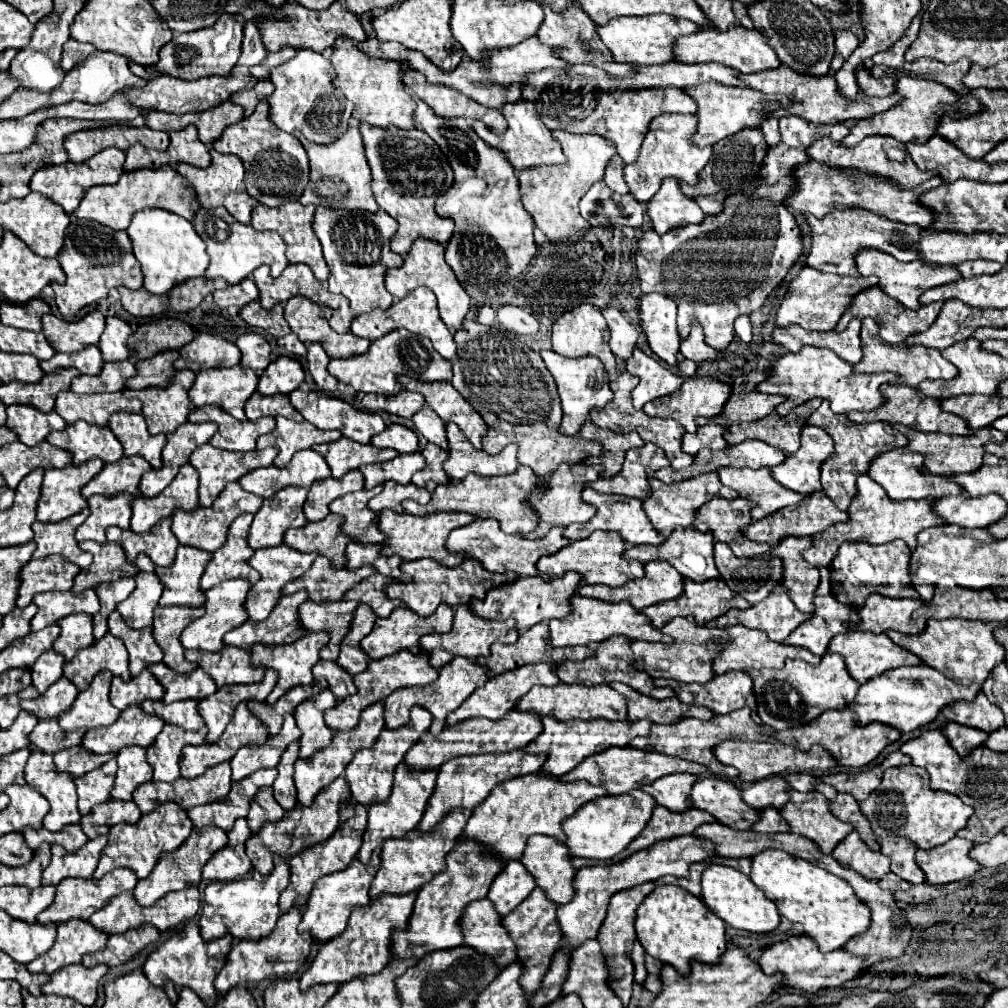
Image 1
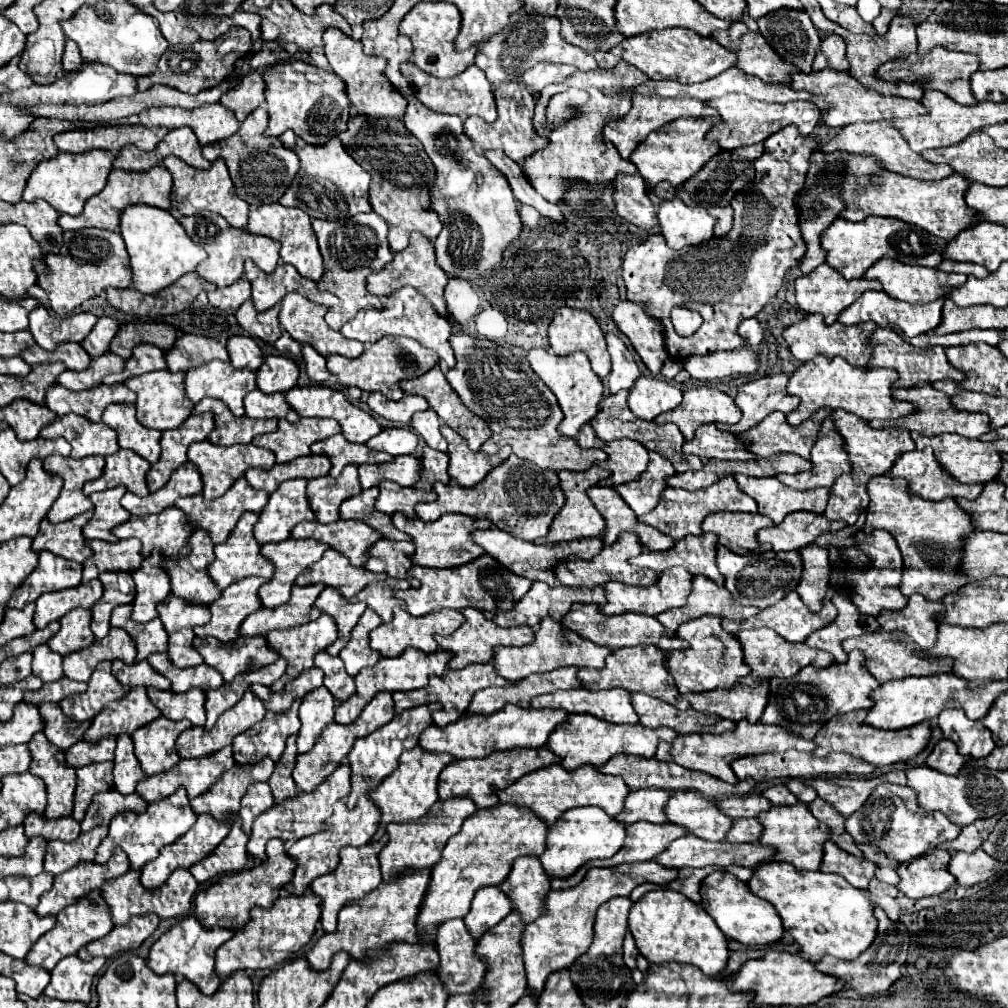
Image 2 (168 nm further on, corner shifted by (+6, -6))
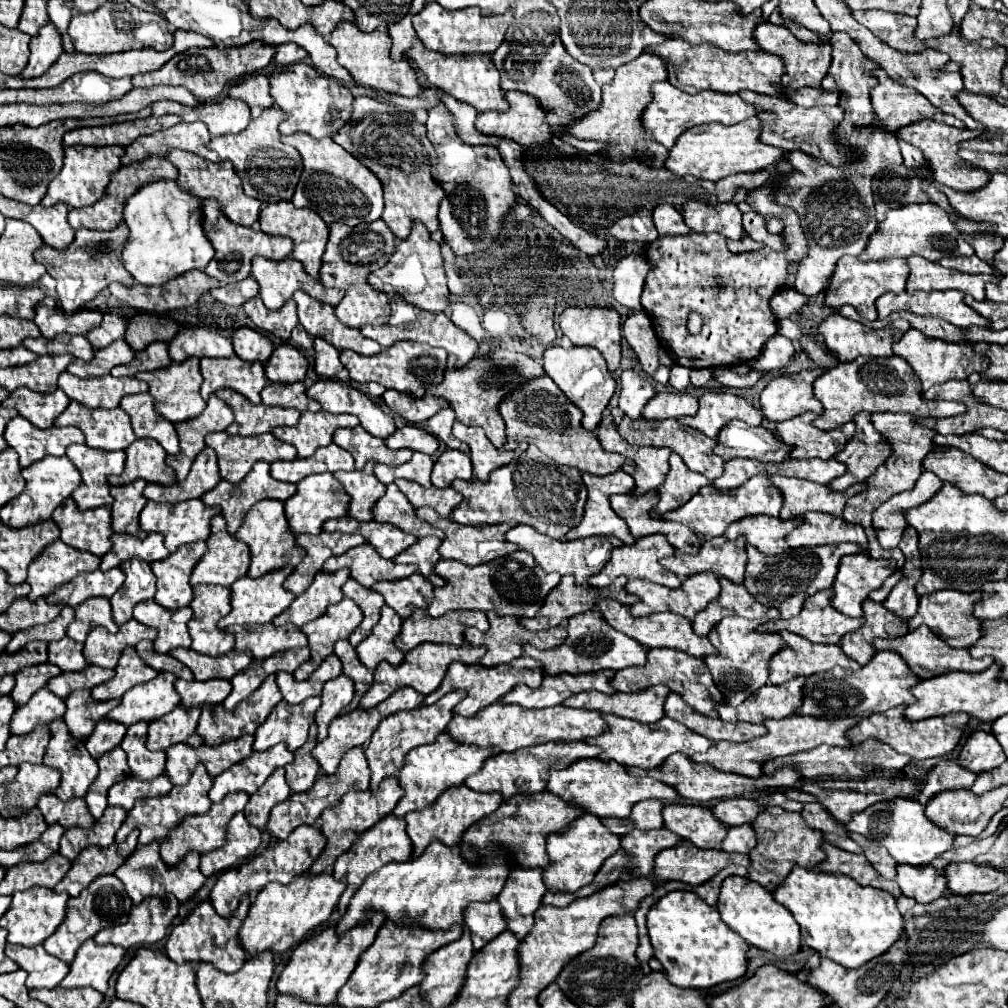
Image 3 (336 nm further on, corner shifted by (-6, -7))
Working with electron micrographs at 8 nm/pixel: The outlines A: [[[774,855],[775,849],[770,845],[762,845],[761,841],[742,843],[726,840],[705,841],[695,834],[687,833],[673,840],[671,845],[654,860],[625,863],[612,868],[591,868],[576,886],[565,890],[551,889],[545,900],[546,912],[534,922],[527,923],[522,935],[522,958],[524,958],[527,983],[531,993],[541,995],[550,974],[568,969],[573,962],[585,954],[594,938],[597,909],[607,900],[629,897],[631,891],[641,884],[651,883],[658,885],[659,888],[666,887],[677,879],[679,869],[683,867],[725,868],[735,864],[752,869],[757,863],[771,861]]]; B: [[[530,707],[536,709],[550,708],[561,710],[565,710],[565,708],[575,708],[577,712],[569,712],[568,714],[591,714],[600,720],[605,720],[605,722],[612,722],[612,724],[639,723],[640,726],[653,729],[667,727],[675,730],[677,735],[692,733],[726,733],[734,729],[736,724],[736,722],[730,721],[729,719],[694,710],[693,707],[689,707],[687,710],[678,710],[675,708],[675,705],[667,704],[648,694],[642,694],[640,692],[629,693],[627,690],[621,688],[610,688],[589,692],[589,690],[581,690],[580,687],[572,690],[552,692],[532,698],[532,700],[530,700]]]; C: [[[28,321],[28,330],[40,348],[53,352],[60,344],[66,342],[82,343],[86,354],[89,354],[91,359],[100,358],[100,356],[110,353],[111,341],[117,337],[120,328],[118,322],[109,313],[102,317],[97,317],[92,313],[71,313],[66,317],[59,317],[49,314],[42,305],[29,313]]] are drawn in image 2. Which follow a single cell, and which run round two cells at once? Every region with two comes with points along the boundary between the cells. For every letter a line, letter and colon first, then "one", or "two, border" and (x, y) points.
A: two, border (654, 859), (666, 867), (676, 867), (678, 869)
B: two, border (630, 693), (632, 708), (638, 716), (639, 722)
C: two, border (98, 317), (92, 330), (82, 342)

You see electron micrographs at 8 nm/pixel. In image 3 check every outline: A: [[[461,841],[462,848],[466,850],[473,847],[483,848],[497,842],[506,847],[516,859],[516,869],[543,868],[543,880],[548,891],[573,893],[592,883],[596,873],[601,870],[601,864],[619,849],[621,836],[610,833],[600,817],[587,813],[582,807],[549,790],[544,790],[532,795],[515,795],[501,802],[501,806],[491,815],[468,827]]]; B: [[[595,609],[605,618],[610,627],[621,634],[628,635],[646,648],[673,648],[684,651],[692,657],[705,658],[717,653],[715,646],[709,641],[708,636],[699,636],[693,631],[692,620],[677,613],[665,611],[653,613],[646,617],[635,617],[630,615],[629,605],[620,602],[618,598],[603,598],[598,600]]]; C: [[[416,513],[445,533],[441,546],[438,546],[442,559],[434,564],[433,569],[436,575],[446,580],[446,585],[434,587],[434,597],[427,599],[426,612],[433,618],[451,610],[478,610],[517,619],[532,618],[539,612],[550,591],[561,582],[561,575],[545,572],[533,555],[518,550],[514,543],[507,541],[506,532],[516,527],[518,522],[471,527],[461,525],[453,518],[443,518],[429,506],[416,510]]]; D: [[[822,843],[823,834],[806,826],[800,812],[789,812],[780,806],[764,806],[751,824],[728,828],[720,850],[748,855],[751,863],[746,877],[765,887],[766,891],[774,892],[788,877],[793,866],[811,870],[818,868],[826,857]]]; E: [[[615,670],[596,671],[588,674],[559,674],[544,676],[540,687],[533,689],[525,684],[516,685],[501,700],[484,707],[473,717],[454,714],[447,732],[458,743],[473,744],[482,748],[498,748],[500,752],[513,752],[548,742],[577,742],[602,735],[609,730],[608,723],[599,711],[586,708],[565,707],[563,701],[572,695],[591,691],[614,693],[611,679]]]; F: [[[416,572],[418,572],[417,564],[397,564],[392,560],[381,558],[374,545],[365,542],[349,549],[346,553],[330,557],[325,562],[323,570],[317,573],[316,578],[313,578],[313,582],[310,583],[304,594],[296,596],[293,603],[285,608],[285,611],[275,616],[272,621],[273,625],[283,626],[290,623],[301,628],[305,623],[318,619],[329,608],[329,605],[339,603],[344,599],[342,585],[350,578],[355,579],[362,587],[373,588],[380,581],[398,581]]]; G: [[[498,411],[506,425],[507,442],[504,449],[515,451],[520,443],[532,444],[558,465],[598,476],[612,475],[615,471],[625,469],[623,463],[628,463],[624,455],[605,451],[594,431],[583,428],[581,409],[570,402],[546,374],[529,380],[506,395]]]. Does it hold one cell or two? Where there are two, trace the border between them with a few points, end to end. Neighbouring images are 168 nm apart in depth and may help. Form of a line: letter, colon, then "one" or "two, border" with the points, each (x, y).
A: two, border (585, 812), (563, 828), (552, 831), (547, 836), (545, 839), (547, 863), (544, 868)
B: one
C: two, border (517, 550), (474, 565), (465, 564), (455, 559), (442, 559)
D: two, border (751, 824), (750, 826), (756, 834), (756, 842), (748, 854)
E: two, border (499, 701), (506, 703), (516, 702), (525, 708), (561, 705)
F: two, border (323, 569), (333, 571), (338, 568), (347, 567), (350, 577)
G: one

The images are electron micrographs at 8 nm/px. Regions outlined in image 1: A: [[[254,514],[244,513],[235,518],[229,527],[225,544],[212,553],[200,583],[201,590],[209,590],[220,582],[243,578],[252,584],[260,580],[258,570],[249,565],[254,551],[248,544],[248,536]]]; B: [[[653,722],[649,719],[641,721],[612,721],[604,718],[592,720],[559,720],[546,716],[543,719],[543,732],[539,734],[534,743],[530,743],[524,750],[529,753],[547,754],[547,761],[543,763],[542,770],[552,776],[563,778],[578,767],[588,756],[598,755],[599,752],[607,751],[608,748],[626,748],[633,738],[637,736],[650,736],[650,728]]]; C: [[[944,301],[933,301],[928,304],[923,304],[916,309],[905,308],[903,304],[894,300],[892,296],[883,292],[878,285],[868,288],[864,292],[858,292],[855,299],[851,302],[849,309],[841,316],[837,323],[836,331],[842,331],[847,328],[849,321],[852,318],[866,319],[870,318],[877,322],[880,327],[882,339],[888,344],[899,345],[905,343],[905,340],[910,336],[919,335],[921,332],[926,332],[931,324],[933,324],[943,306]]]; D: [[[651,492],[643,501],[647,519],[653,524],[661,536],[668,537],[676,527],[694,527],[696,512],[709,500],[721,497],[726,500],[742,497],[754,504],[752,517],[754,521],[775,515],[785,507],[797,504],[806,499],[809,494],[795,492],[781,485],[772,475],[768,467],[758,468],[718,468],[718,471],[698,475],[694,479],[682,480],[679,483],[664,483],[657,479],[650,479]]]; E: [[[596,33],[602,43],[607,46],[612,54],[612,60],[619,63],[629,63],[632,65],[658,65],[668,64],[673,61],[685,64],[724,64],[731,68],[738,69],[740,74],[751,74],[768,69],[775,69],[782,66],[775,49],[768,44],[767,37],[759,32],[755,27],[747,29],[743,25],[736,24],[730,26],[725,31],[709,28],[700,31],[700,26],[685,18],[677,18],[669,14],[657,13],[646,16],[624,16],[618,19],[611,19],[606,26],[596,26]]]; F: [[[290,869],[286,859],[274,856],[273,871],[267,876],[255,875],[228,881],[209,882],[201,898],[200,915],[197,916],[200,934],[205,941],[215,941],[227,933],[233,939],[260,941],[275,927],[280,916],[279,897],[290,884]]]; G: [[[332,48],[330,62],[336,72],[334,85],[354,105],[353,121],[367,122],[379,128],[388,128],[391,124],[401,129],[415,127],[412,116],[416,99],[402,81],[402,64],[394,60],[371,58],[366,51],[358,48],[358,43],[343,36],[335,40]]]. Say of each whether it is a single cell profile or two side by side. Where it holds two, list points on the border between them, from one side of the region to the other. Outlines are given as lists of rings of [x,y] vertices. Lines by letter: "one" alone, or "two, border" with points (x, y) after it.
A: one
B: one
C: one
D: two, border (718, 471), (719, 480), (732, 488), (739, 496)
E: two, border (699, 31), (682, 35), (677, 40), (673, 46), (676, 60)
F: one
G: one

